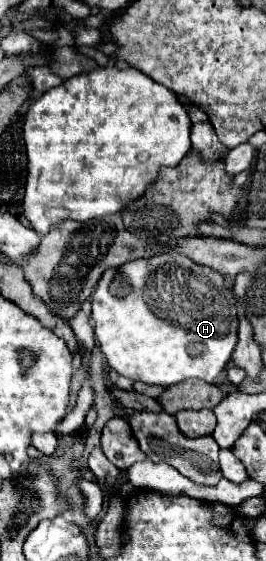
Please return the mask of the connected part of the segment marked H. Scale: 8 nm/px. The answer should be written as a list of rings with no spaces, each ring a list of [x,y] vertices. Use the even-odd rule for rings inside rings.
[[[172,251],[130,261],[118,269],[108,269],[100,277],[92,295],[92,321],[94,335],[112,369],[132,381],[162,387],[176,385],[190,377],[214,383],[214,379],[232,361],[232,353],[238,343],[236,301],[232,291],[226,287],[224,277],[214,269],[188,261],[184,255],[180,257]]]

